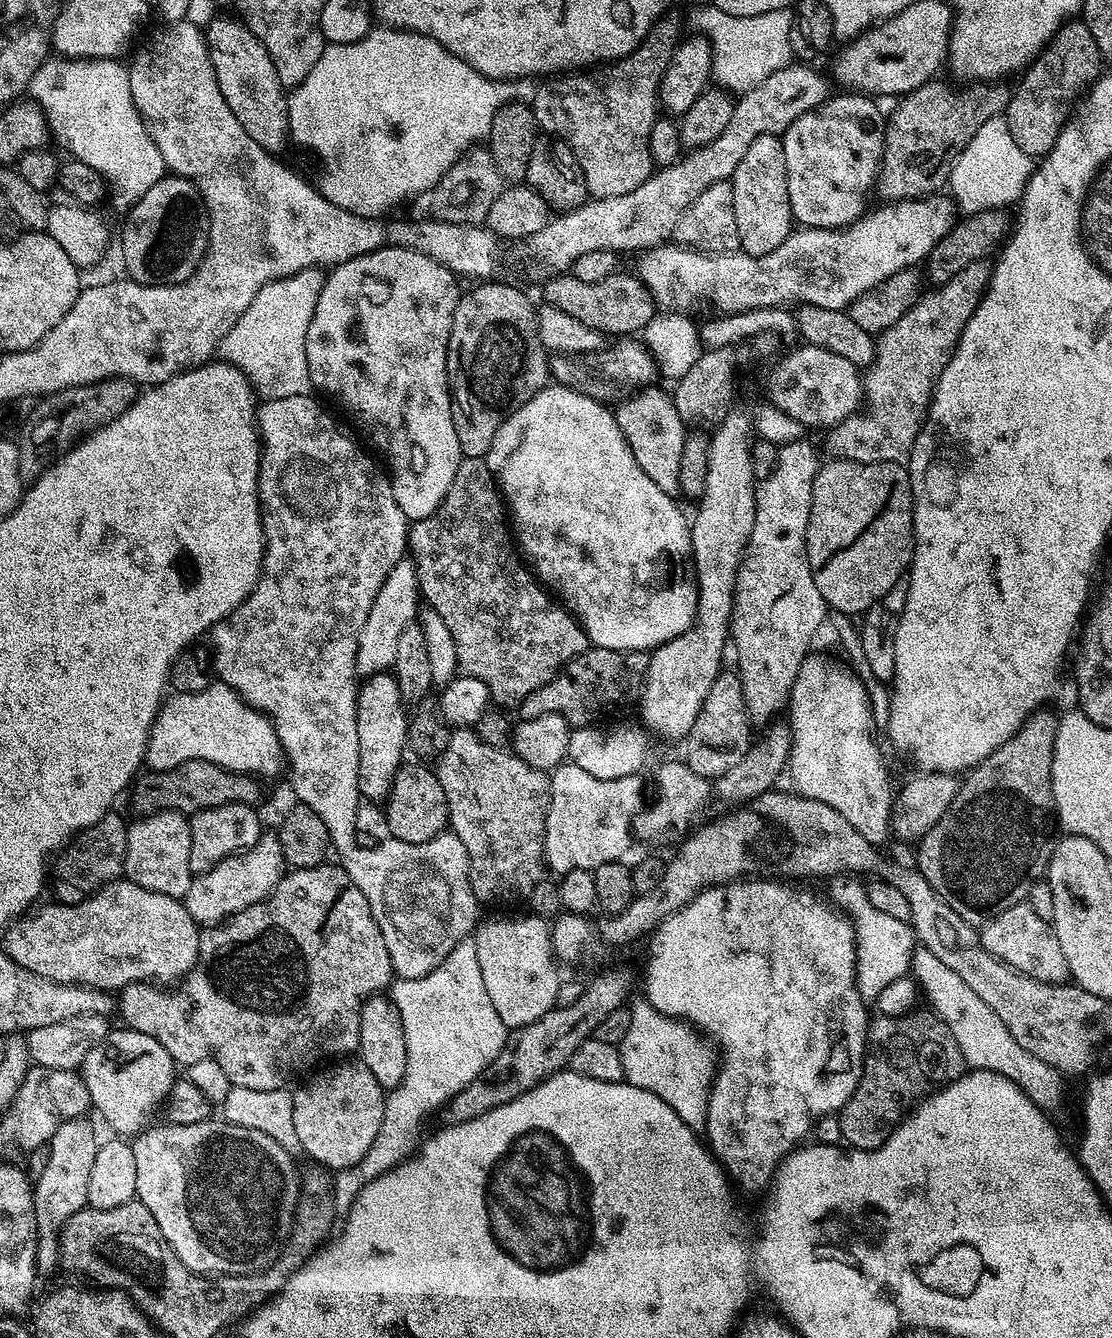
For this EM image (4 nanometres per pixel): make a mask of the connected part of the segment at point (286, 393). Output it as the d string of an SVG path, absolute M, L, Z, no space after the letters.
M316 274L283 276L281 280L272 280L262 286L262 290L254 294L254 302L250 302L252 326L256 322L266 324L266 332L274 334L272 338L262 338L262 362L258 360L256 364L252 364L252 377L248 380L257 397L264 400L306 396L313 391L314 385L306 362L306 330L310 326L310 318L314 318L318 294L325 277L312 275Z

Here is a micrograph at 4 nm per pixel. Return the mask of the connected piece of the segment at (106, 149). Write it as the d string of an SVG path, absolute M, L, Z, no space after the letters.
M48 58L34 74L28 84L27 95L31 103L42 113L48 126L51 139L57 140L73 161L85 163L106 181L107 187L116 191L118 199L124 206L131 206L166 175L164 159L158 154L158 146L150 138L144 120L134 106L130 94L128 69L119 59L110 60L70 60Z

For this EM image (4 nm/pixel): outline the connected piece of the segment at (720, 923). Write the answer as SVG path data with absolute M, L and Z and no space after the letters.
M739 878L731 883L714 884L699 891L688 904L665 918L646 940L648 961L644 964L644 992L648 995L645 996L647 1003L663 1016L670 1016L681 1022L687 1021L709 1041L720 1040L718 1067L710 1080L712 1089L706 1096L708 1113L704 1116L703 1135L706 1137L708 1151L716 1157L721 1169L731 1179L733 1176L742 1187L749 1188L752 1192L758 1191L759 1188L767 1189L785 1156L801 1142L809 1139L808 1131L815 1126L816 1120L830 1115L831 1112L839 1113L844 1103L854 1095L863 1074L865 1044L870 1023L870 1015L868 1016L867 1010L864 1009L866 1001L856 989L855 923L839 908L829 903L823 895L815 896L808 888L791 886L791 883L780 878Z

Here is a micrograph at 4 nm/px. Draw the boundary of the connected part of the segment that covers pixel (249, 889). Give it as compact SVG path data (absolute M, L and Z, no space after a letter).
M261 837L250 849L243 851L239 856L231 856L214 865L208 872L201 872L193 877L191 888L183 899L183 905L193 921L200 926L214 926L223 923L234 913L258 904L265 899L277 886L277 882L285 872L284 856L281 854L280 843L277 839Z

